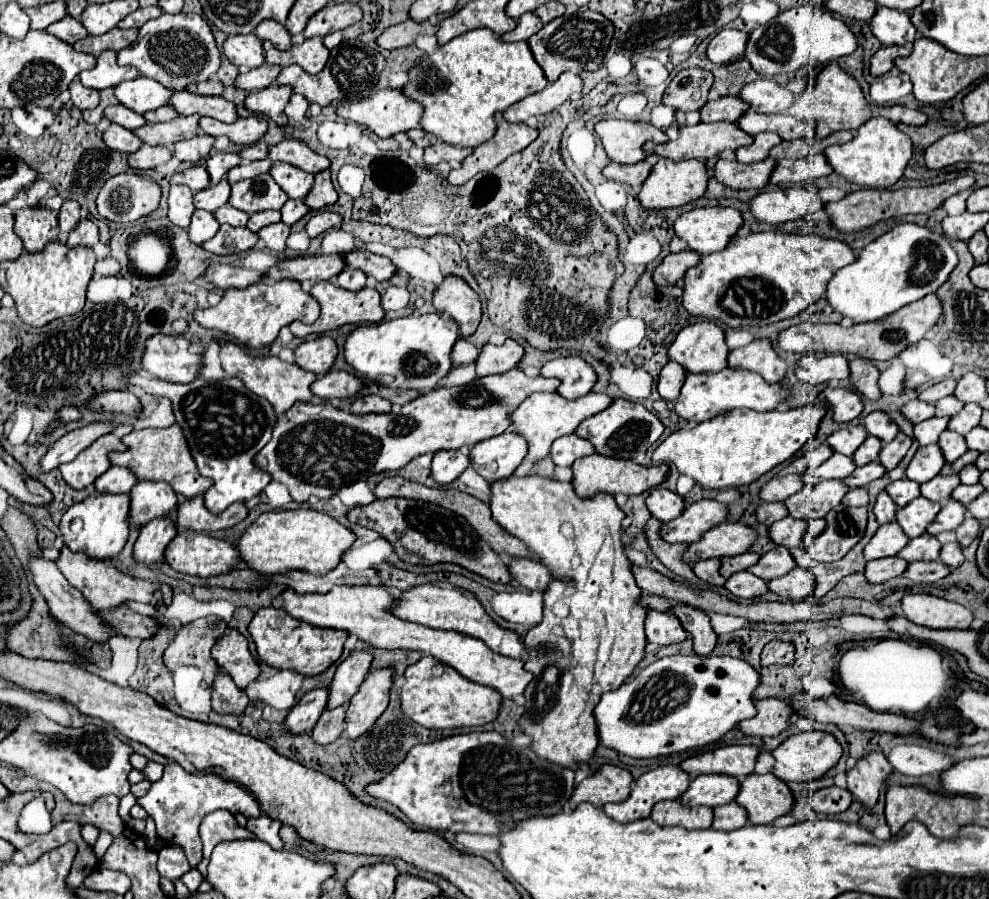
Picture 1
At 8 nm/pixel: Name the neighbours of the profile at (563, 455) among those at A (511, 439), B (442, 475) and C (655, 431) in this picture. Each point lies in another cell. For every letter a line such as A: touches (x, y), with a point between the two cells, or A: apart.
A: apart
B: apart
C: touches (586, 438)

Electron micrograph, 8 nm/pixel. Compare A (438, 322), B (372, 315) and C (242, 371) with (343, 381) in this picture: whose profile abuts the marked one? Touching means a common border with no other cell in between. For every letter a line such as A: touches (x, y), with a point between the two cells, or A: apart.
A: touches (360, 376)
B: apart
C: touches (312, 390)

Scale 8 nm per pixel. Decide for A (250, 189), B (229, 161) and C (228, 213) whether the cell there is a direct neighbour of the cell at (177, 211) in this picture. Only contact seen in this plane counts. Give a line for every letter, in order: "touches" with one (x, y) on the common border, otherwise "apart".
A: apart
B: apart
C: apart

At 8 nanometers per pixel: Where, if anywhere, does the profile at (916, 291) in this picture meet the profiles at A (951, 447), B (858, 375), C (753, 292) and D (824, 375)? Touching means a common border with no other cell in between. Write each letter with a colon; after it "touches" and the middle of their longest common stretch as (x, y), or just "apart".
A: apart
B: apart
C: touches (838, 270)
D: apart

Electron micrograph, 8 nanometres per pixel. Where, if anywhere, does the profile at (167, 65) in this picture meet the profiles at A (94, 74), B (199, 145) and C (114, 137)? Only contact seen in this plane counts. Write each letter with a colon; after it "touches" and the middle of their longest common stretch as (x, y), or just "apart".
A: touches (126, 65)
B: apart
C: apart

